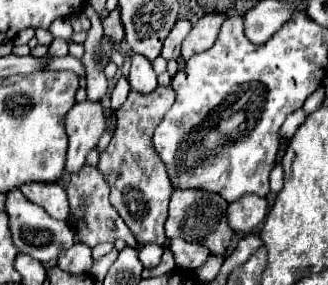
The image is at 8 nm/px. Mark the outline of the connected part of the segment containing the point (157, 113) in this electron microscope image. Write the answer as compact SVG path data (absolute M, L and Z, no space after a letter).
M158 86L154 94L148 94L148 98L140 98L140 94L130 94L128 100L116 112L118 122L114 136L108 148L100 154L98 162L98 168L106 176L112 190L110 202L122 216L122 220L126 222L126 226L130 228L140 246L146 244L166 246L168 240L164 234L164 224L168 216L170 194L174 188L170 184L166 166L152 144L152 134L172 104L174 104L174 90L170 86L168 88Z

